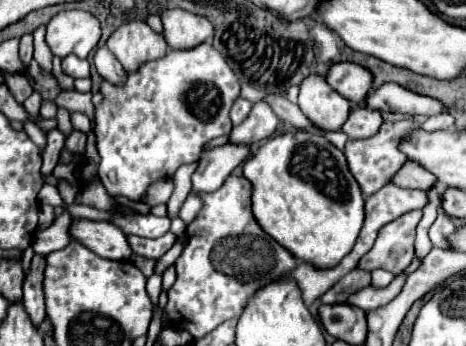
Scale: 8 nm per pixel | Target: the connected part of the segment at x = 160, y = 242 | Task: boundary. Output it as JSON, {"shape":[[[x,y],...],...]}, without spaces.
{"shape":[[[168,231],[166,235],[158,237],[158,239],[144,239],[144,237],[132,237],[128,235],[128,243],[132,247],[132,251],[136,255],[148,257],[148,259],[160,259],[176,241],[176,235],[172,231]]]}

